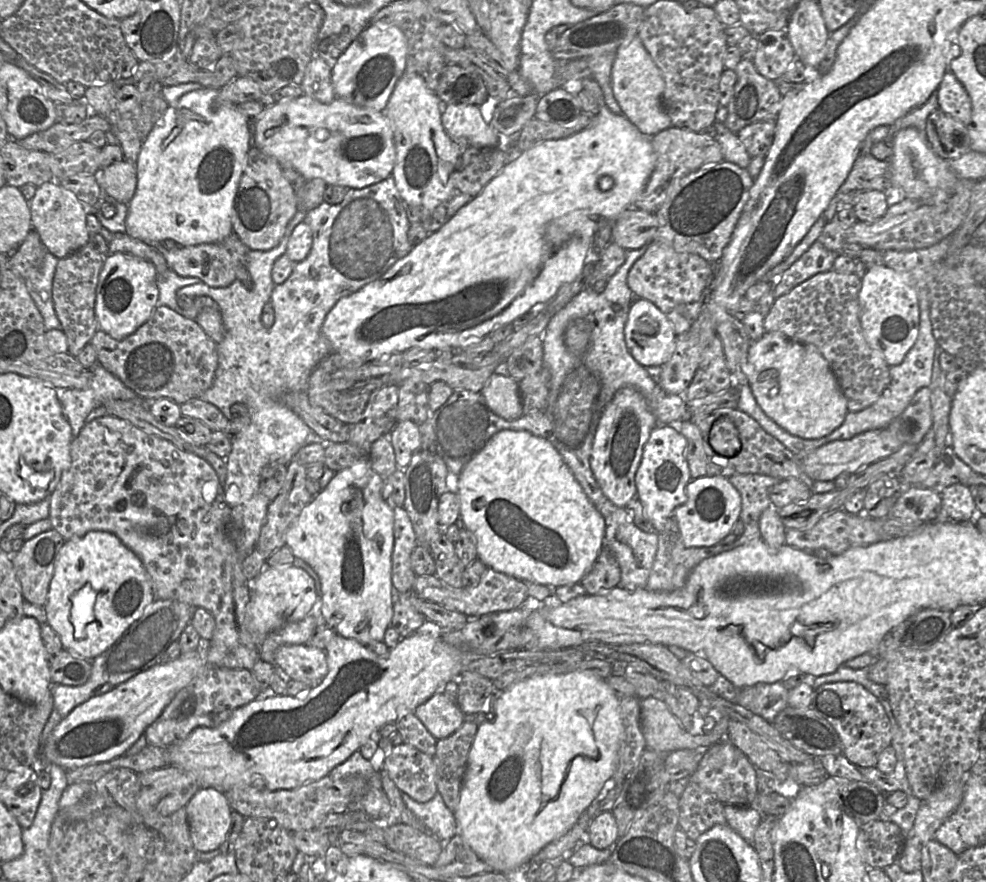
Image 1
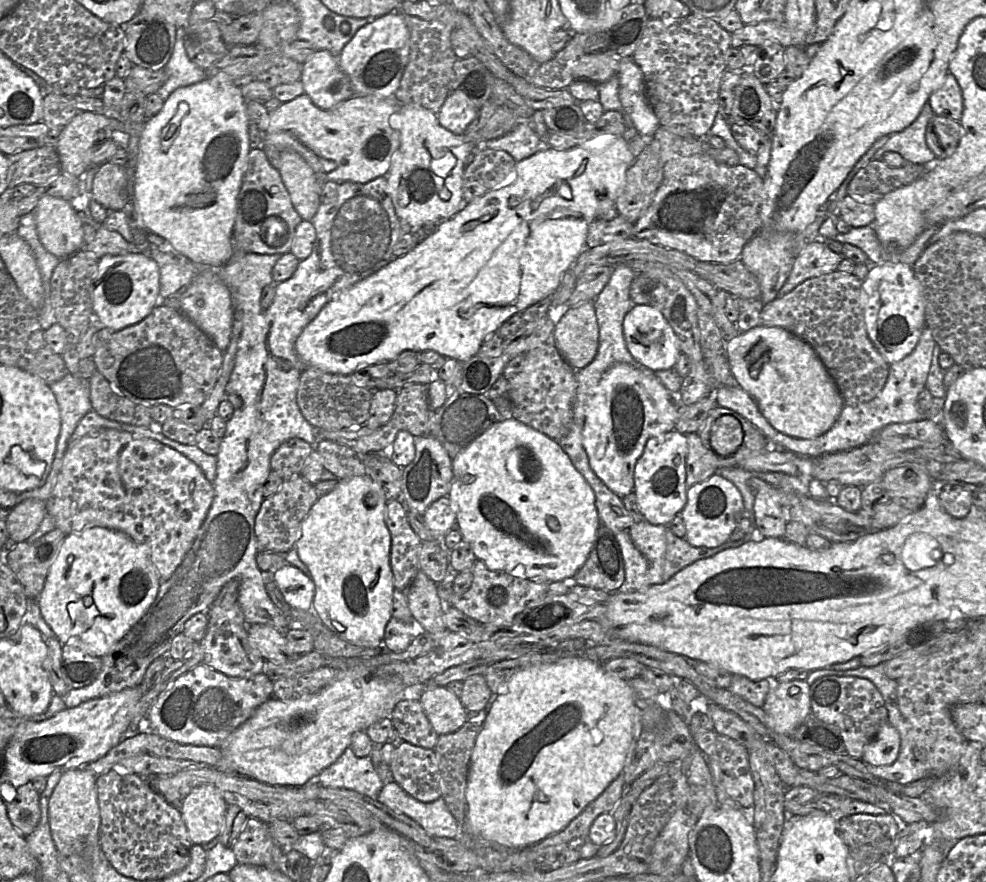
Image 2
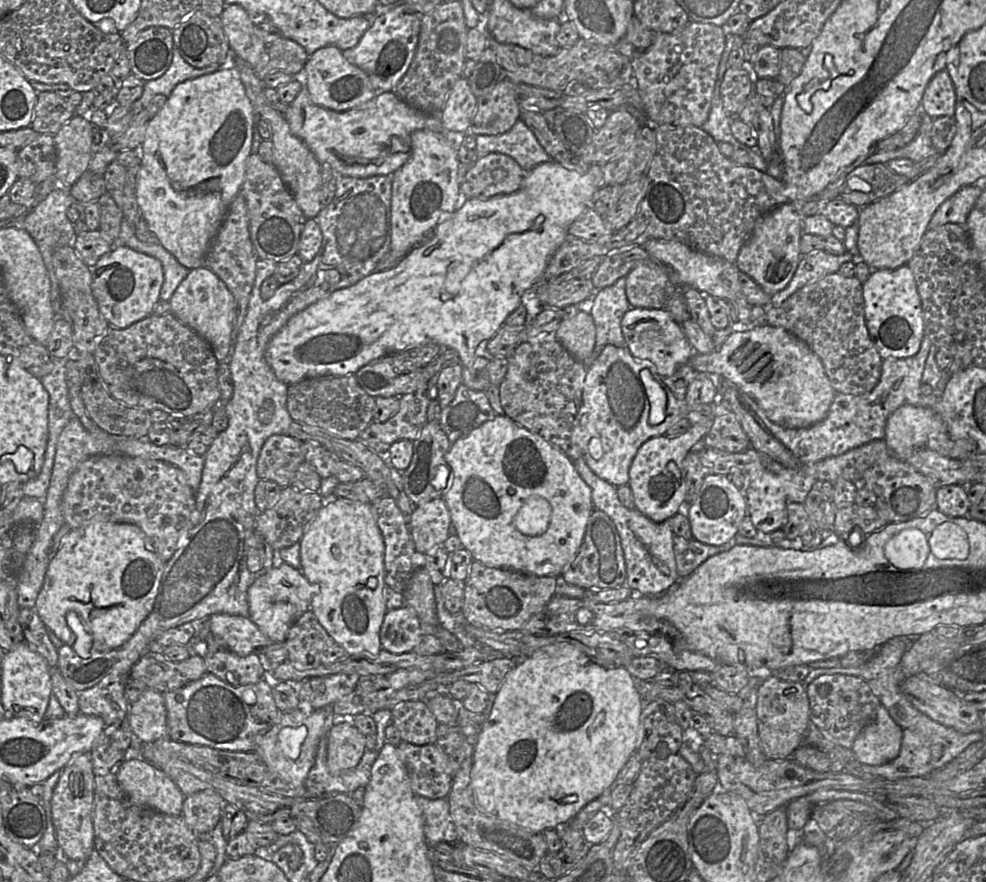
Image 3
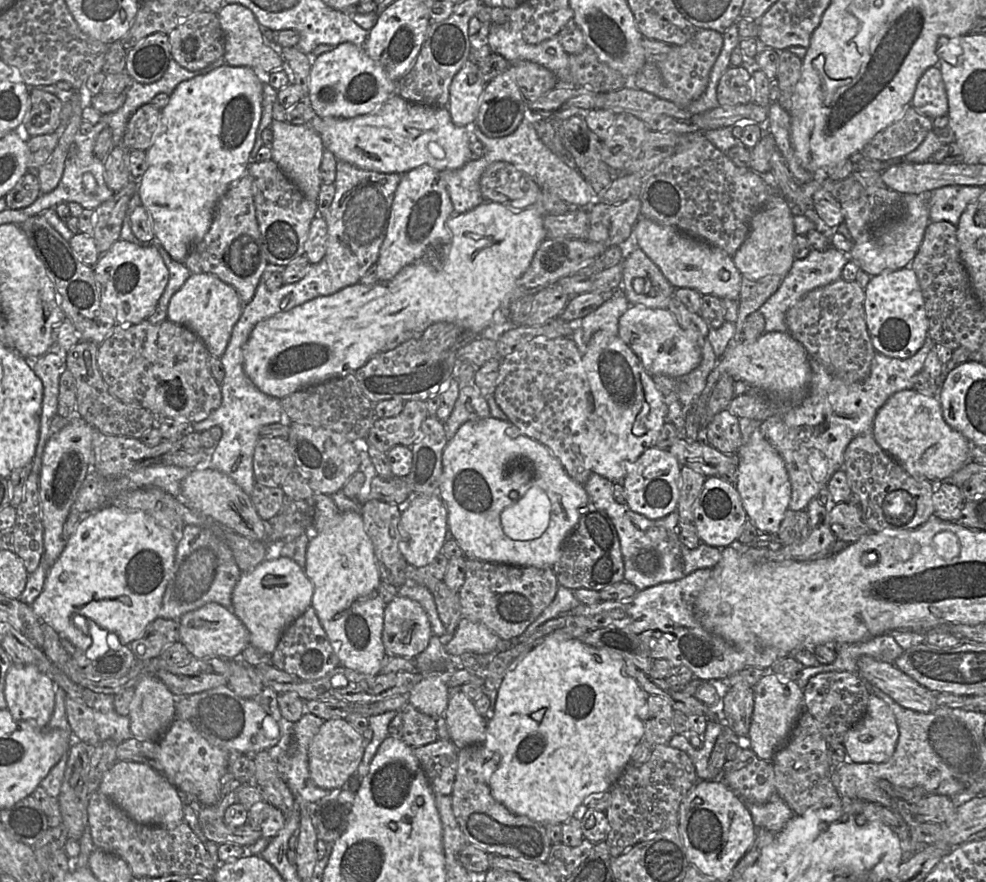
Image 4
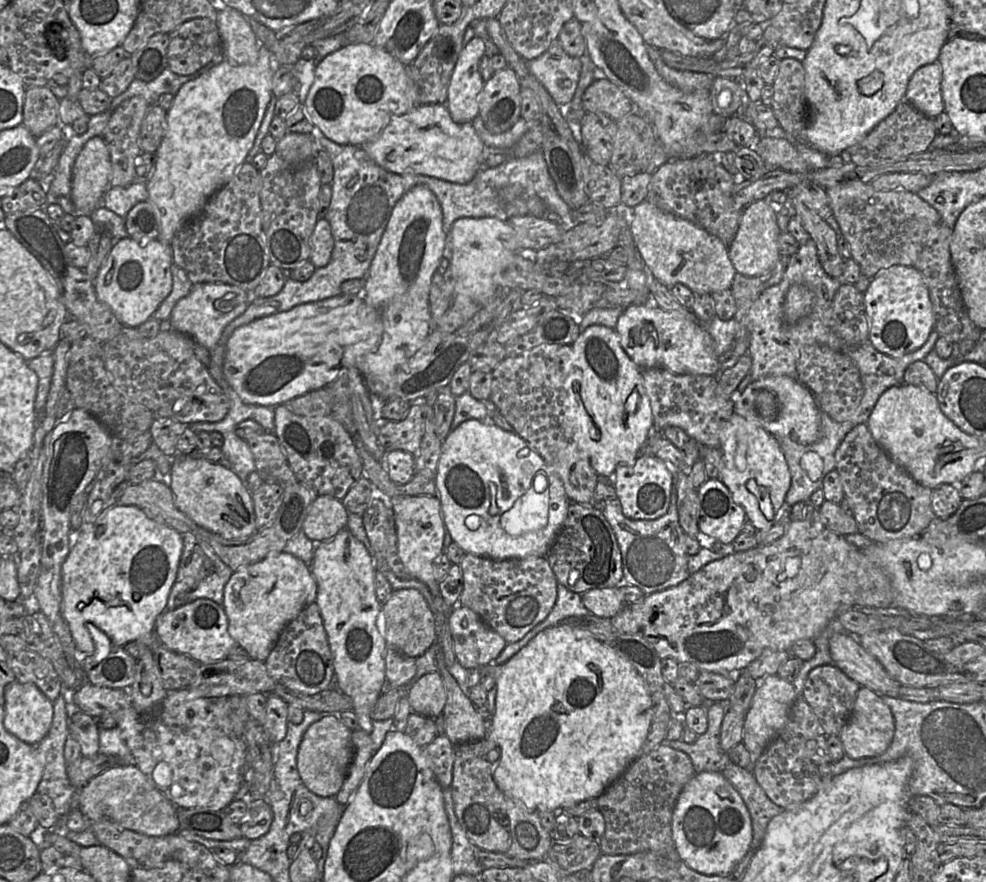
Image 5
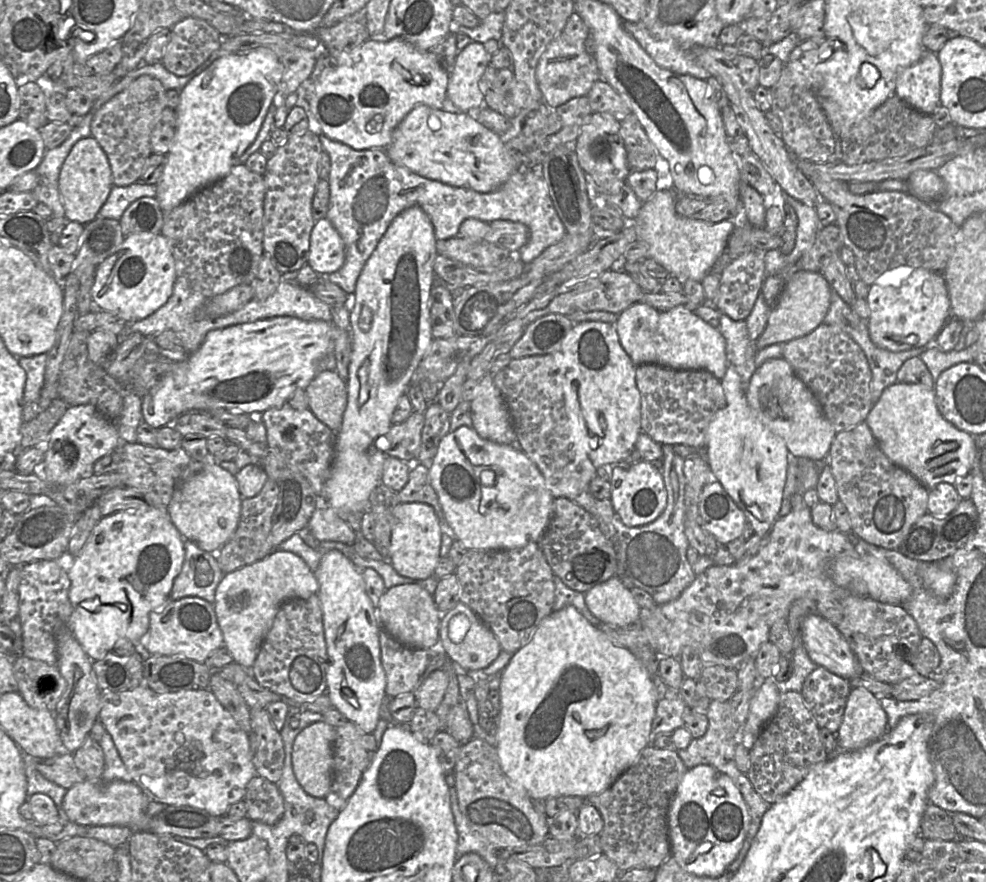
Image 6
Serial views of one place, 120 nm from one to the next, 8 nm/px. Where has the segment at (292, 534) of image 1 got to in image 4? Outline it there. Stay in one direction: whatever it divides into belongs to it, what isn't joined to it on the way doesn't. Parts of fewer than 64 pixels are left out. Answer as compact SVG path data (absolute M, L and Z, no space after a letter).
M340 512L309 540L304 572L314 586L311 605L338 655L340 665L362 674L379 674L387 655L382 641L386 603L379 593L382 579L372 541L360 513Z

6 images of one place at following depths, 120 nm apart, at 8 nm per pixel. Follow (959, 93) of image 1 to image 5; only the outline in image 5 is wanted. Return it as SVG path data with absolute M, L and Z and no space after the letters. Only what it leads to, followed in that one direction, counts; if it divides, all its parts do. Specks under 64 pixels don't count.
M937 62L924 65L913 73L907 85L905 100L930 118L944 111L941 67Z

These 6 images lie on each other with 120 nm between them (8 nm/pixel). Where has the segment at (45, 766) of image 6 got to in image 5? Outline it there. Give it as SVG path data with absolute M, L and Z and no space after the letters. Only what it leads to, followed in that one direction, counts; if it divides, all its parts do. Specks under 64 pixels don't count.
M97 753L92 757L81 755L74 762L67 764L66 773L72 786L80 790L92 778L117 764L118 760L115 757L102 753Z

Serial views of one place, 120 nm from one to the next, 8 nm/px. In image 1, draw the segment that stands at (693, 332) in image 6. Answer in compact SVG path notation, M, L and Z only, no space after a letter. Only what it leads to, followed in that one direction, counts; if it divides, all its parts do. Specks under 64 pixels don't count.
M635 298L632 302L624 333L629 352L643 367L663 365L675 349L676 334L672 323L655 304L643 298Z

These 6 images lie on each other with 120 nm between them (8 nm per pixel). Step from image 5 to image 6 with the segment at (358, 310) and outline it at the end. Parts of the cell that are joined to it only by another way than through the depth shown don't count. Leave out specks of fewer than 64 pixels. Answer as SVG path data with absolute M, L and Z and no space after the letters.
M278 316L260 319L254 322L236 324L221 329L211 330L207 333L200 348L184 361L174 361L171 369L164 373L157 383L142 396L143 421L151 427L159 429L173 423L180 415L187 412L210 412L215 409L225 409L231 413L262 414L270 408L281 407L297 389L304 389L320 372L320 360L327 354L334 353L334 325L323 320L303 320L292 316Z

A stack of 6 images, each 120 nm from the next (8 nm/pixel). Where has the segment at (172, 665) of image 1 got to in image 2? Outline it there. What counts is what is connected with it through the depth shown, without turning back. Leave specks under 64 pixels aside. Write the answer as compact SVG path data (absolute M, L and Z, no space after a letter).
M139 686L127 688L117 693L89 700L75 708L66 708L44 721L27 720L23 722L17 727L4 751L3 773L8 776L11 785L19 787L32 782L37 777L48 777L54 771L78 769L102 758L122 741L131 720L131 713L140 698Z

